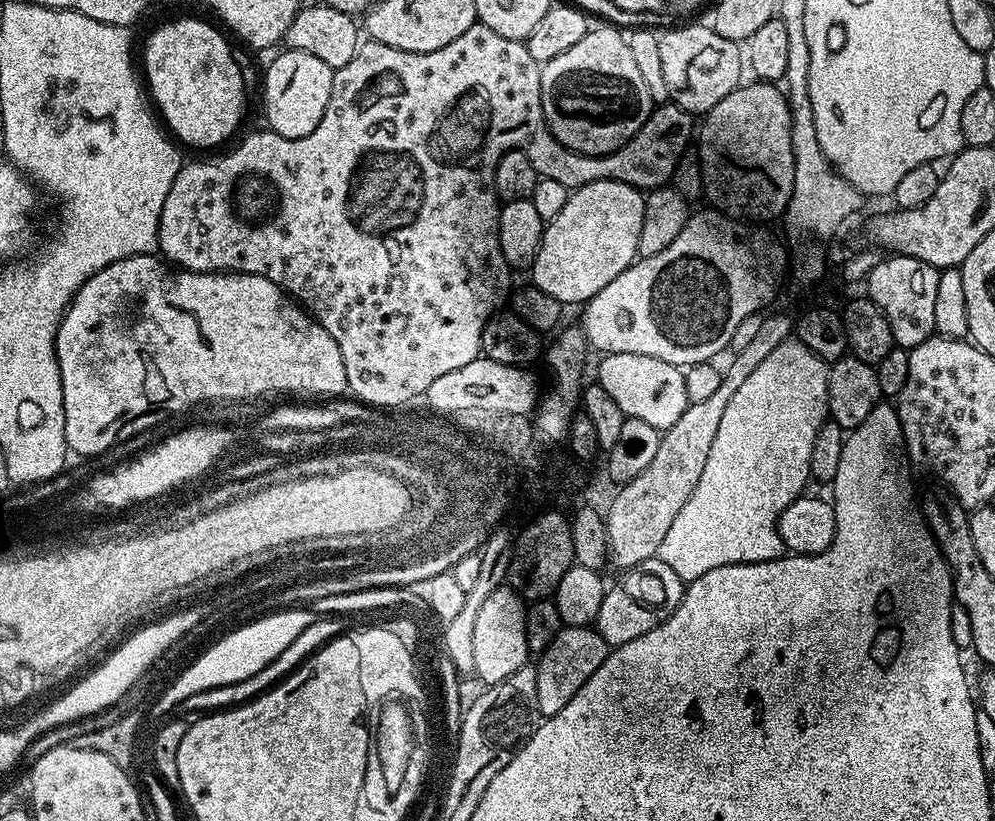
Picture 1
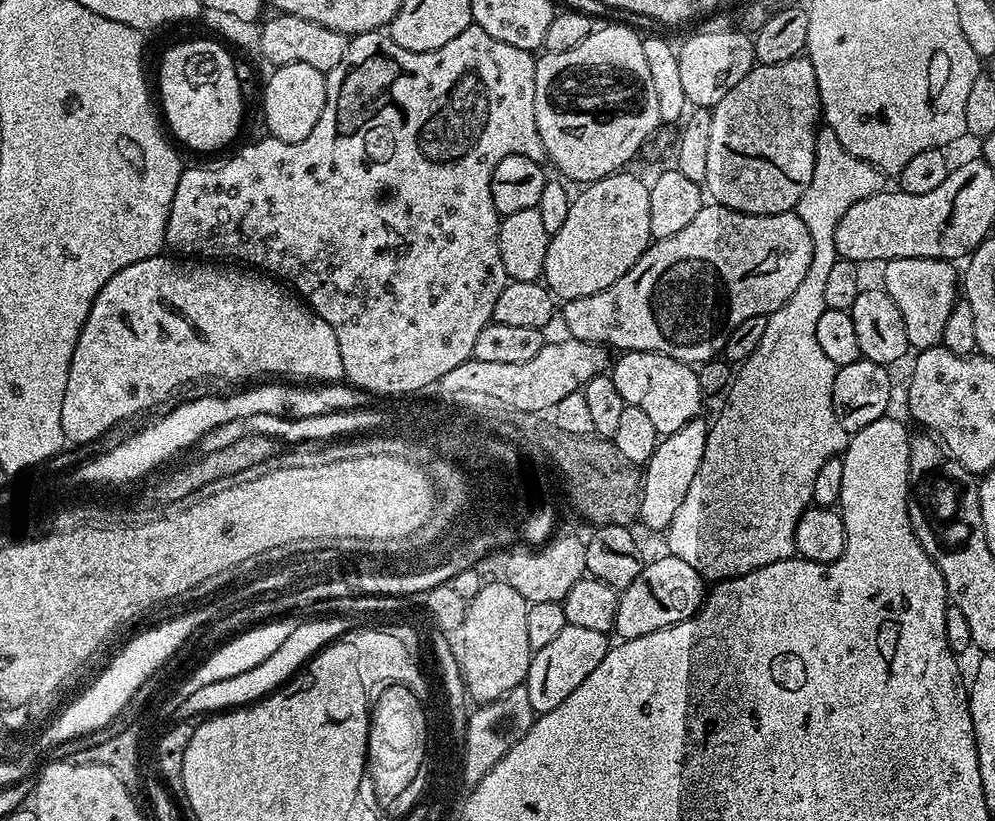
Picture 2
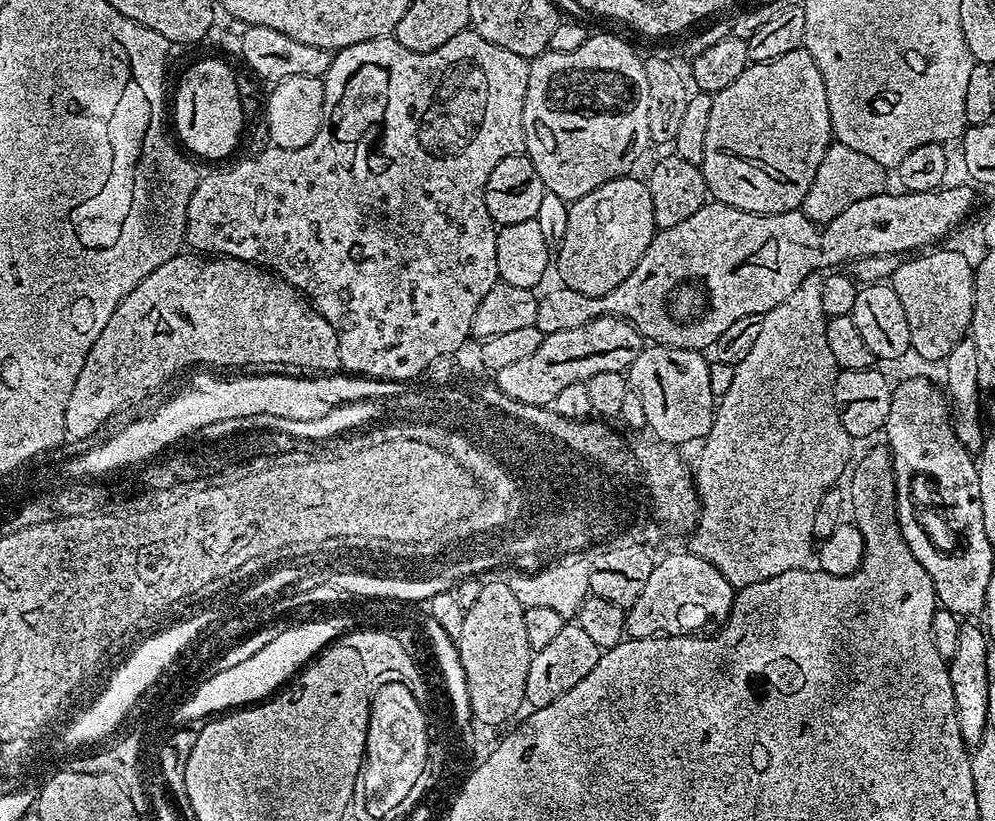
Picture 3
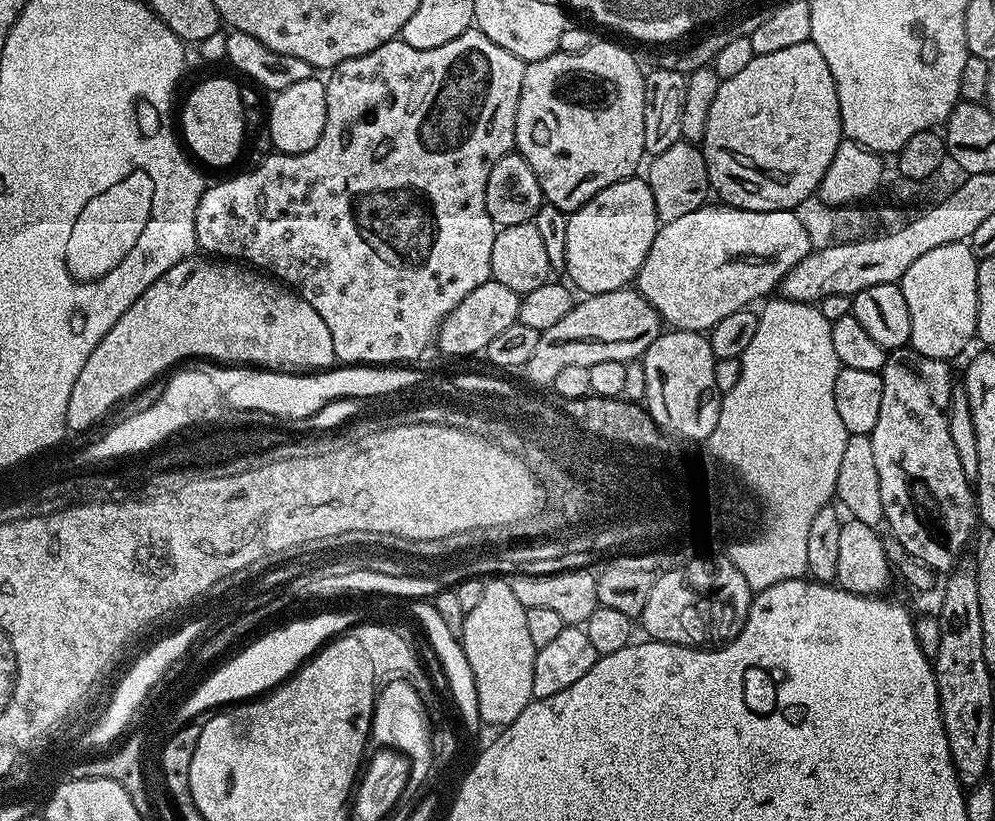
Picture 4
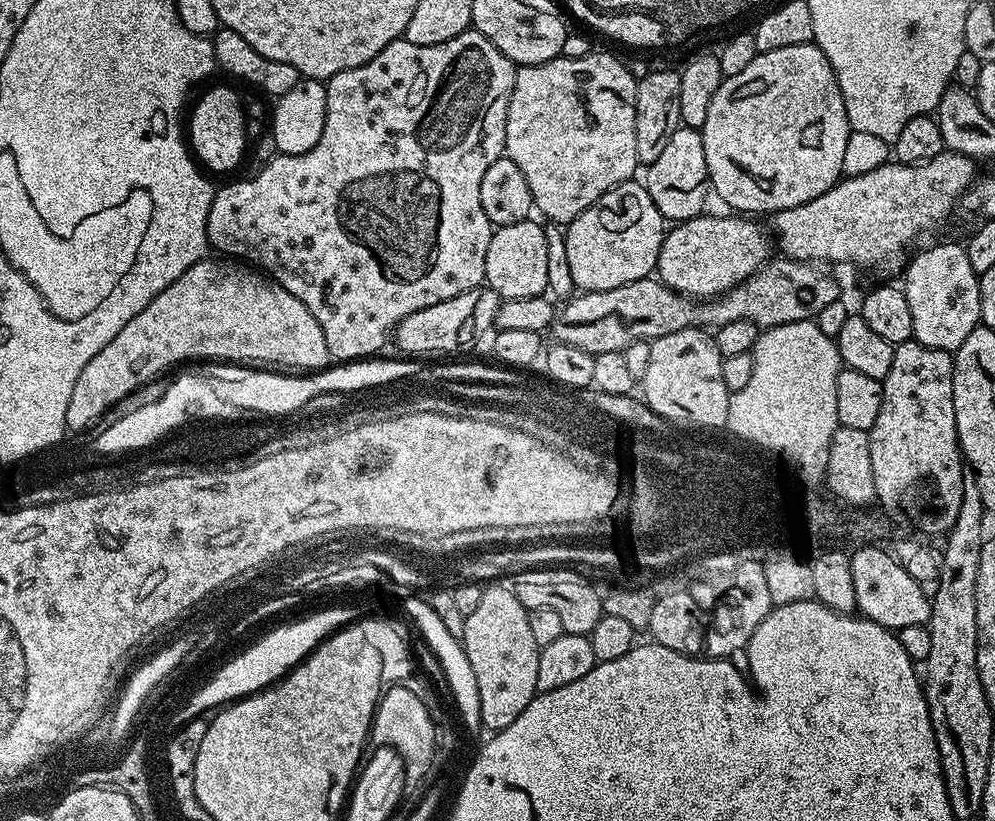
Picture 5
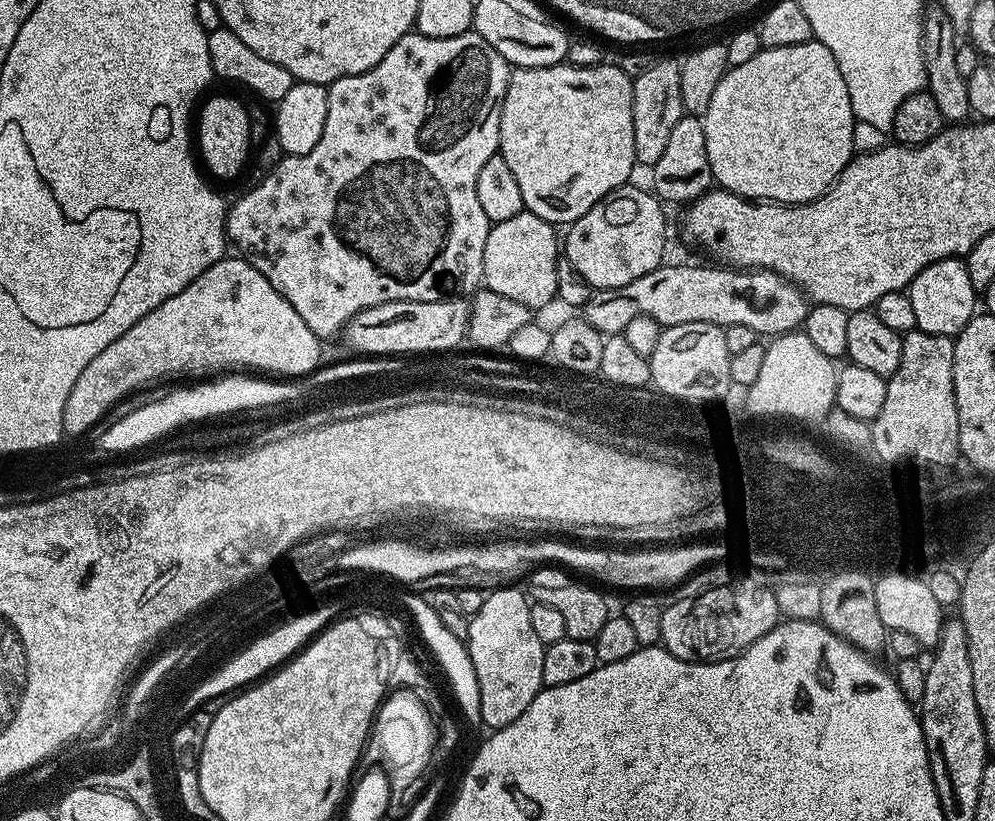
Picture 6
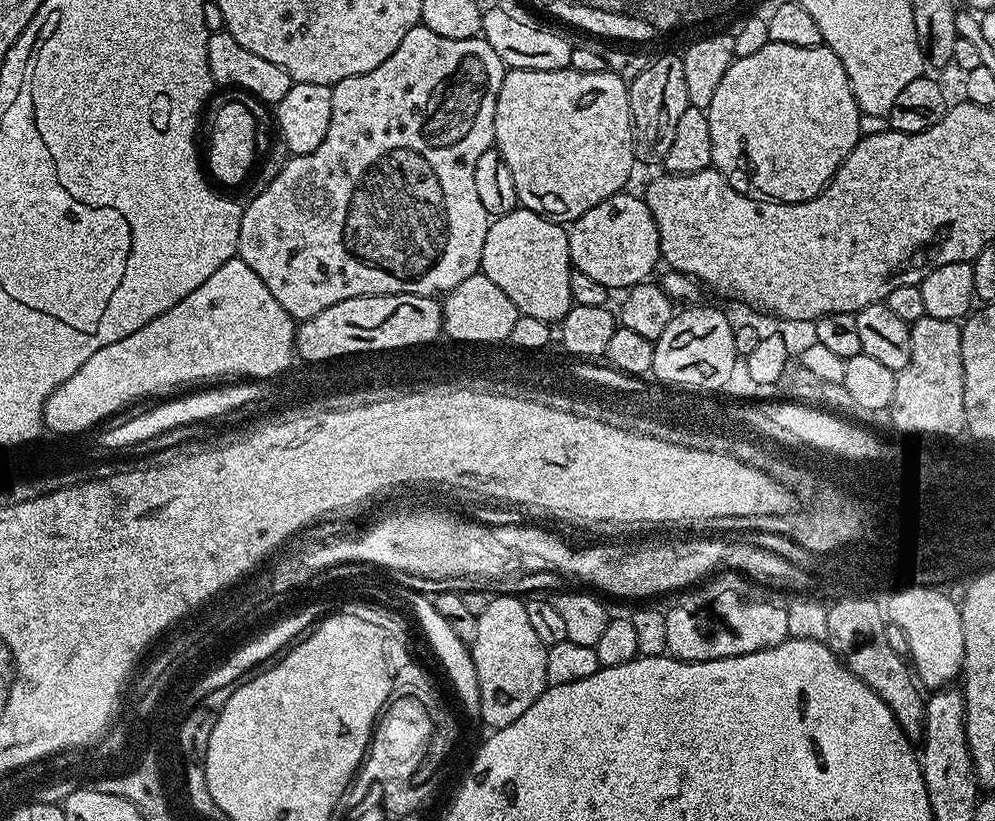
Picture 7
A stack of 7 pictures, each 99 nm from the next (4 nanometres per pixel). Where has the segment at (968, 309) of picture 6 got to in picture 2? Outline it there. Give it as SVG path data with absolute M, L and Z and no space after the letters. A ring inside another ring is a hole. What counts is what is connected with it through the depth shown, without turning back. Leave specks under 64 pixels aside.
M902 257L883 265L882 287L894 298L894 306L902 310L906 322L906 338L913 349L934 348L941 343L946 320L958 299L958 272L947 260L930 257Z

